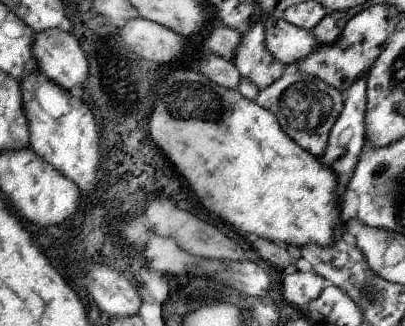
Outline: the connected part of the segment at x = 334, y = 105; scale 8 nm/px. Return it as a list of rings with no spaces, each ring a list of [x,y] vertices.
[[[292,68],[292,70],[284,72],[278,80],[274,80],[270,86],[262,88],[254,102],[258,106],[262,106],[264,110],[270,110],[272,114],[276,114],[282,130],[300,148],[304,148],[308,154],[312,154],[316,158],[322,158],[326,152],[326,146],[328,146],[330,130],[332,130],[334,122],[340,118],[340,112],[344,108],[344,94],[340,90],[328,86],[320,78],[300,74]]]

